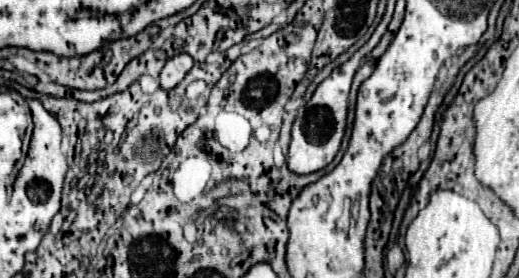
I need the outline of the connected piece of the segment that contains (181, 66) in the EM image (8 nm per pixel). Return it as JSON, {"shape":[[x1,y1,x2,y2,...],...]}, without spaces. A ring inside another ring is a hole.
{"shape":[[177,54,173,56,161,70,159,74,159,82,161,82,161,88,163,90,171,90,175,88,183,78,185,74,191,70,193,66,193,58,189,54]]}

